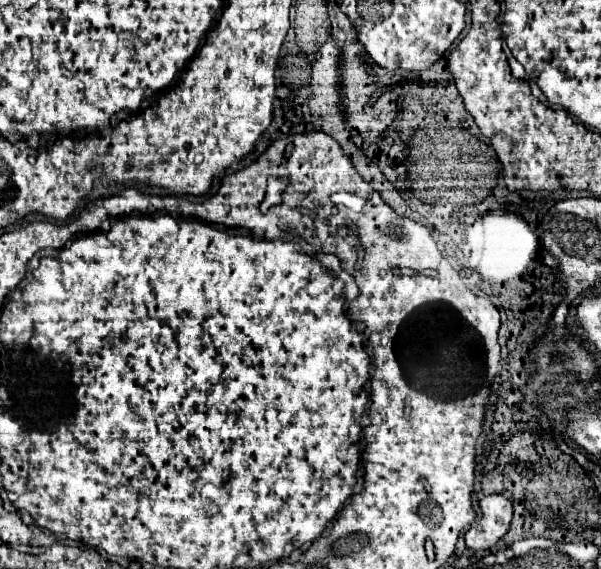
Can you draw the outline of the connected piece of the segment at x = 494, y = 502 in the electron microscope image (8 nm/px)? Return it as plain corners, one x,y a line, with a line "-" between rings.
488,494
480,500
482,518
466,532
466,546
470,550
490,550
510,528
512,502
500,494

